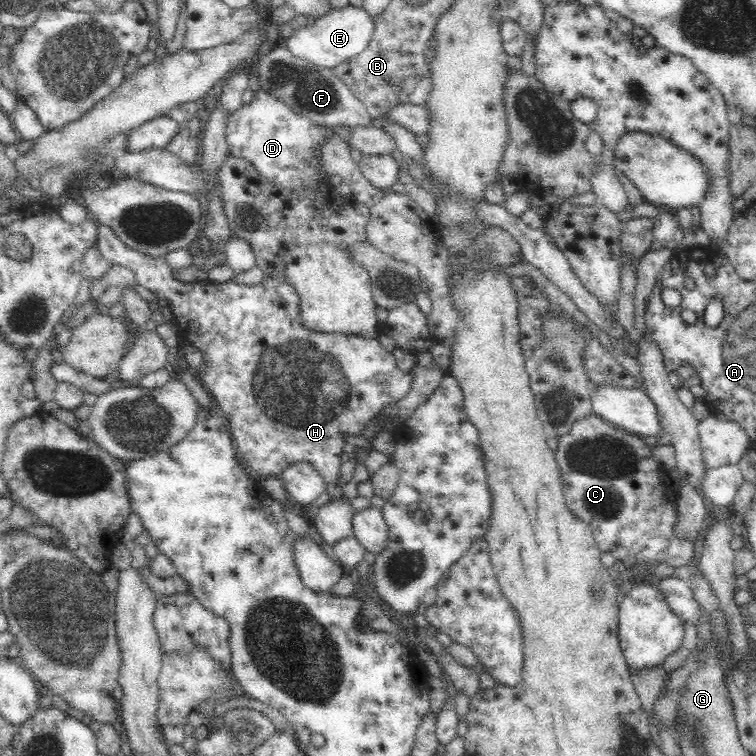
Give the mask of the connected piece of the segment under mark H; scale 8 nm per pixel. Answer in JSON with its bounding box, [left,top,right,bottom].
[96,222,413,500]

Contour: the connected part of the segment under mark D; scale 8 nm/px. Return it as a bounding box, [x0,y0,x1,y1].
[225,89,350,192]

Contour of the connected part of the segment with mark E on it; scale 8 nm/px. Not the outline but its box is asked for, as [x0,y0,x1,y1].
[285,4,374,69]

